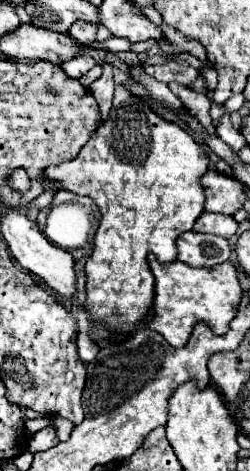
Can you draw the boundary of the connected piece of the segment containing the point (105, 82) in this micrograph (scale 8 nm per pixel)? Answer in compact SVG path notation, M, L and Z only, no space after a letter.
M103 64L103 76L93 82L91 92L99 104L99 124L105 122L105 118L109 116L111 110L111 100L113 100L113 92L115 92L115 84L113 84L113 66L111 64Z

